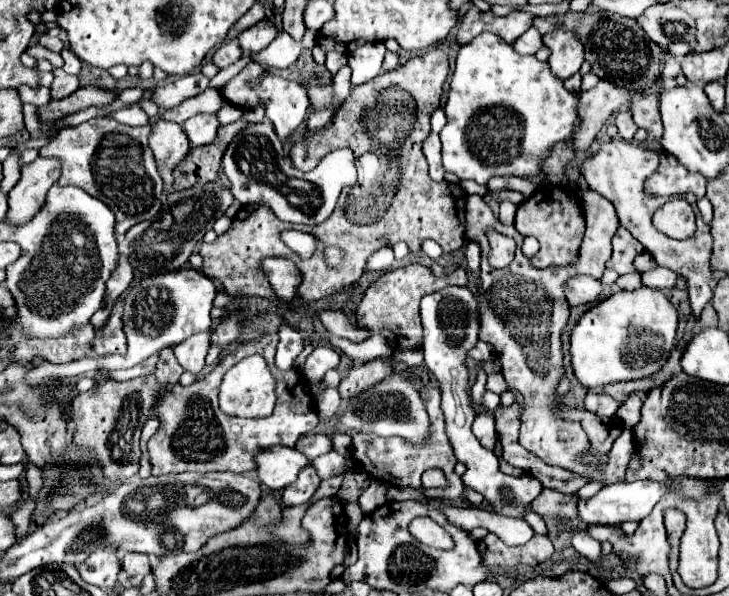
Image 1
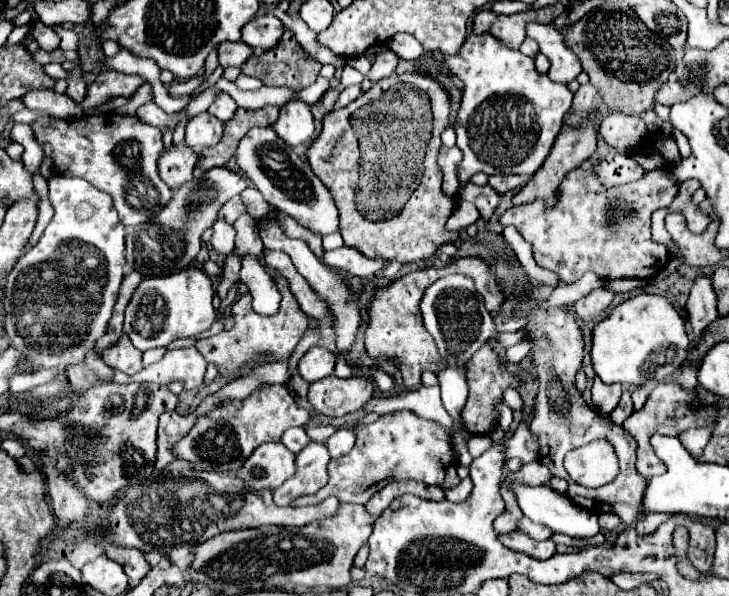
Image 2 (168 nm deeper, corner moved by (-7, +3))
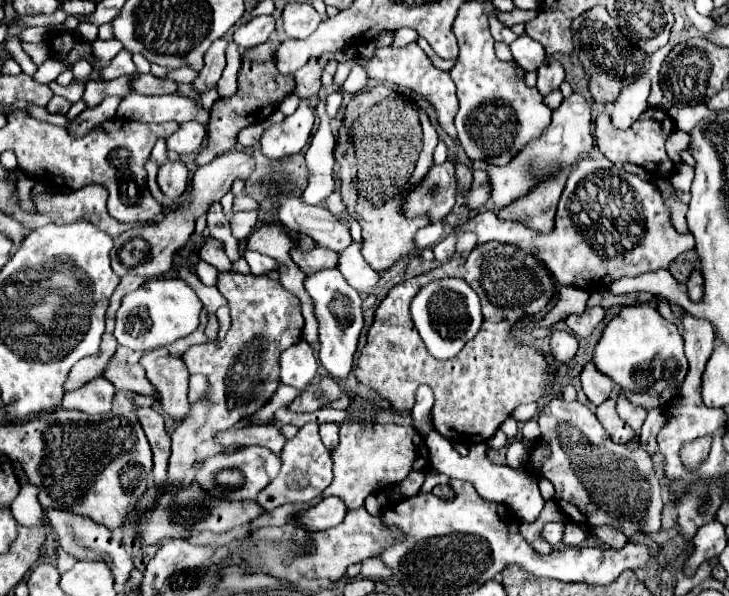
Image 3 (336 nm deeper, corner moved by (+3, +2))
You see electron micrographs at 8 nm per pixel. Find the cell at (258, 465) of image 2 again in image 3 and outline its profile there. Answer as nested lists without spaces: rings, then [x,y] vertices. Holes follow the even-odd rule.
[[[246,446],[234,454],[216,454],[204,460],[196,474],[198,484],[214,496],[224,496],[228,500],[254,500],[260,490],[264,490],[280,470],[280,458],[262,446]]]

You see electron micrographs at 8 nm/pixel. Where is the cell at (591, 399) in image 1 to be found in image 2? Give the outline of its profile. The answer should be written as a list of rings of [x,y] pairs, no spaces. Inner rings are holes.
[[[598,377],[594,379],[594,385],[592,385],[592,403],[596,405],[596,409],[600,413],[610,415],[614,411],[614,407],[618,405],[620,395],[622,395],[622,385],[620,383],[606,385]]]

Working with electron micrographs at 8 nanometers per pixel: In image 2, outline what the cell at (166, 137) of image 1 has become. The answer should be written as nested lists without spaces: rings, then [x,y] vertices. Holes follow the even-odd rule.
[[[186,145],[170,147],[170,151],[158,159],[158,171],[160,171],[162,181],[170,189],[182,187],[184,183],[188,183],[192,179],[196,161],[198,161],[198,157],[190,147],[186,147]]]

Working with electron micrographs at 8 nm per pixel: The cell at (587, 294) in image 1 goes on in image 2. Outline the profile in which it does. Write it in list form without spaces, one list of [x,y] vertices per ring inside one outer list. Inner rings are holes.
[[[600,287],[600,289],[594,289],[588,297],[582,297],[580,301],[576,301],[574,303],[574,311],[576,311],[576,315],[580,319],[594,321],[602,313],[608,311],[612,299],[614,299],[614,293],[608,291],[608,289],[604,289],[604,287]]]

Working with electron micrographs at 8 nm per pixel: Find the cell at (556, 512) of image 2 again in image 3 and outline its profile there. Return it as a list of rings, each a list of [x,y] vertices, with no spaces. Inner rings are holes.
[[[432,430],[428,436],[426,436],[426,446],[430,450],[430,460],[432,460],[432,466],[440,472],[440,474],[446,474],[450,478],[458,478],[458,480],[468,480],[476,486],[478,494],[484,496],[486,500],[490,502],[498,502],[498,504],[504,504],[508,506],[520,522],[524,524],[532,524],[538,520],[538,514],[542,512],[544,508],[544,498],[540,496],[540,490],[538,490],[538,480],[524,468],[520,470],[514,470],[510,466],[504,466],[504,464],[492,464],[488,458],[486,458],[486,444],[474,444],[470,448],[470,454],[468,456],[460,456],[456,452],[456,448],[452,446],[452,442],[448,438],[444,438],[440,432]]]

